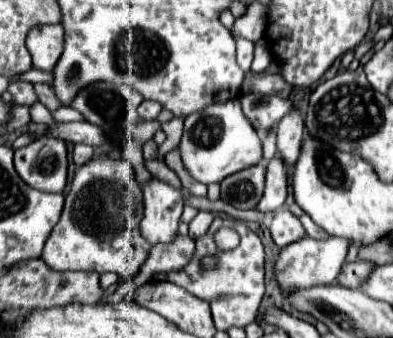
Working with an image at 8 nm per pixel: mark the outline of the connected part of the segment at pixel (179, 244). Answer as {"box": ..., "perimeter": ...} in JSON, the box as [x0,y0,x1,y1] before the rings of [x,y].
{"box":[100,237,196,303],"perimeter":[[[176,237],[174,245],[162,245],[162,249],[154,249],[154,253],[146,259],[137,276],[127,282],[119,284],[118,289],[100,303],[118,303],[125,295],[134,292],[138,287],[144,285],[156,273],[160,271],[178,271],[184,269],[190,263],[190,257],[194,255],[196,245],[190,237]]]}

